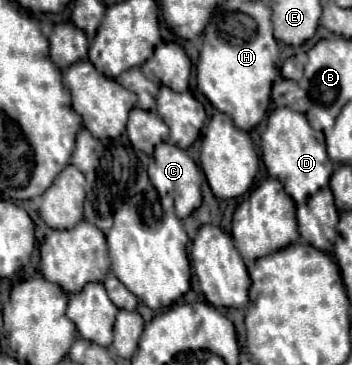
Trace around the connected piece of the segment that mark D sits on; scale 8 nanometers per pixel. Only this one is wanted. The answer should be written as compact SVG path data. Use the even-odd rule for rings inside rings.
M279 107L269 115L267 129L261 135L261 157L269 175L283 181L285 191L295 199L297 205L317 193L317 189L327 186L329 175L335 169L325 151L325 141L317 137L303 113L297 113L289 107Z

